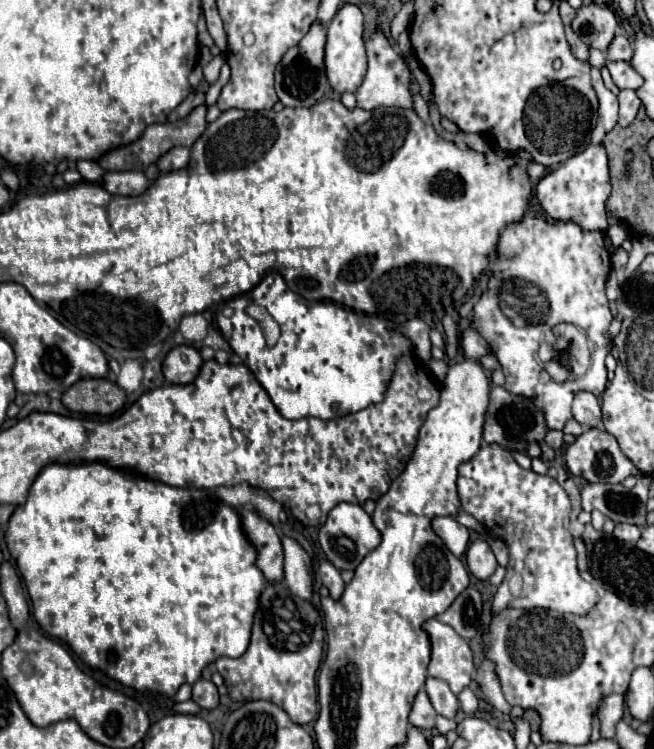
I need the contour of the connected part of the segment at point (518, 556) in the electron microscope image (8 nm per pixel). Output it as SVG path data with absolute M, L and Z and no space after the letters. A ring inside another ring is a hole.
M483 444L481 450L469 462L463 462L459 466L457 488L459 488L459 498L461 498L463 510L467 514L475 516L481 524L485 524L485 528L489 530L491 536L505 540L505 544L509 546L507 580L503 580L503 584L499 586L499 590L495 594L493 614L499 614L505 608L525 608L525 610L549 608L549 610L563 612L563 614L569 612L569 614L577 614L577 616L587 616L591 612L591 608L595 608L595 604L599 602L599 594L589 582L585 582L579 576L573 536L569 534L571 504L569 504L569 496L557 484L557 480L553 480L551 476L535 474L533 470L523 470L515 462L511 452L503 452L503 448L499 448L497 444ZM515 574L521 574L521 578L523 578L523 590L521 590L519 598L511 596L511 592L509 592L509 580Z

